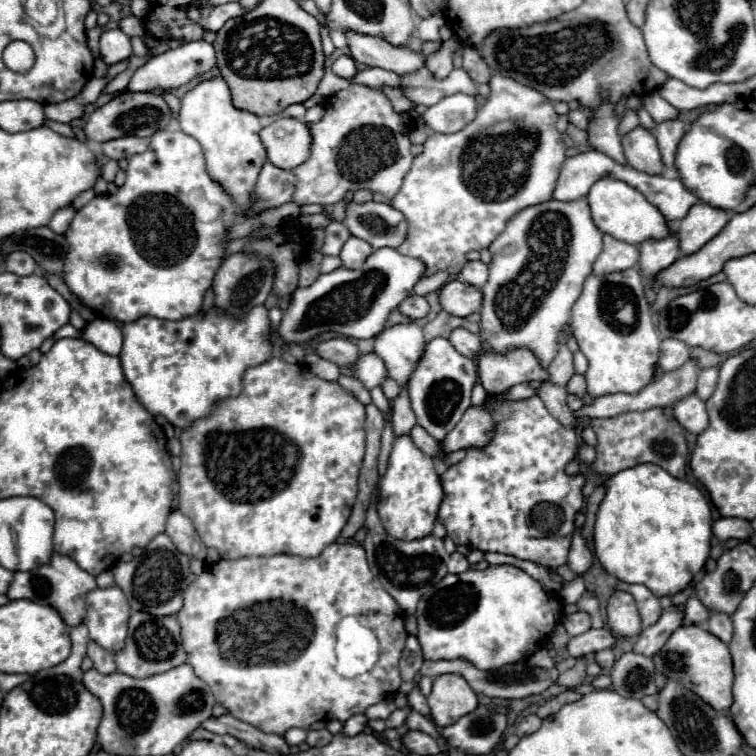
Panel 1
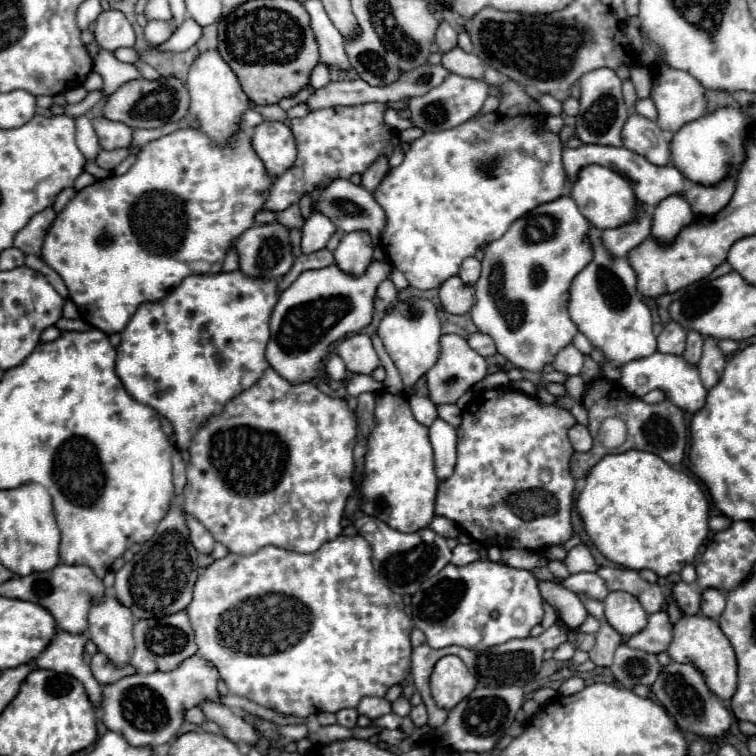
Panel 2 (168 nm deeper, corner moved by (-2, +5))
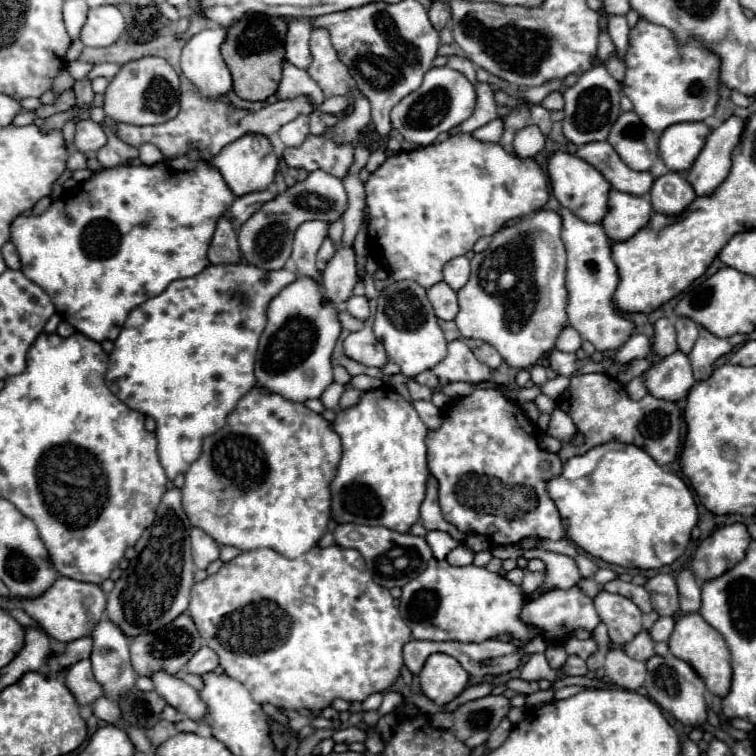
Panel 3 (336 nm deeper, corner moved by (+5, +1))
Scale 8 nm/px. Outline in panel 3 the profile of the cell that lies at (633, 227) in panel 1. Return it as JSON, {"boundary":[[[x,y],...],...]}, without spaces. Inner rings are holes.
{"boundary":[[[557,152],[549,160],[549,178],[551,178],[553,196],[559,200],[559,204],[563,208],[571,210],[577,218],[591,222],[591,224],[599,224],[603,220],[603,216],[607,214],[607,206],[609,206],[607,196],[609,196],[611,184],[603,178],[601,172],[591,168],[591,164],[587,164],[585,160],[579,160],[577,156],[571,156],[567,152]]]}

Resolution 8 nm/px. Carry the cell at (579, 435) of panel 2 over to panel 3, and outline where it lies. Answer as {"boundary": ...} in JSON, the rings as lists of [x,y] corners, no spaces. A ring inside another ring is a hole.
{"boundary":[[[555,406],[547,434],[557,440],[571,440],[575,436],[575,432],[577,432],[577,428],[575,428],[571,416],[567,412],[563,412],[559,406]]]}

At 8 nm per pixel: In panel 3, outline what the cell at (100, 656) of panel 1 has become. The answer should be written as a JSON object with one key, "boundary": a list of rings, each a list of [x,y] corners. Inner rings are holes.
{"boundary":[[[79,660],[73,664],[65,676],[65,684],[79,704],[91,704],[95,698],[103,696],[103,688],[93,676],[91,660]]]}

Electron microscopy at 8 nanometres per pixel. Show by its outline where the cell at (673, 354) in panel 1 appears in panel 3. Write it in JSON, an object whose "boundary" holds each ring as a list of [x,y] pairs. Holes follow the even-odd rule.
{"boundary":[[[661,318],[655,322],[655,334],[653,334],[653,346],[651,348],[661,358],[665,358],[677,350],[675,328],[673,328],[669,318]]]}

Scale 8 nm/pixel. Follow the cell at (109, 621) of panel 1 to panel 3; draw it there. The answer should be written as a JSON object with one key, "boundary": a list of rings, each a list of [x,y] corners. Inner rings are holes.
{"boundary":[[[101,620],[93,628],[91,638],[91,662],[95,678],[99,684],[103,684],[105,696],[115,700],[123,688],[133,688],[137,678],[129,658],[129,638],[111,620]]]}

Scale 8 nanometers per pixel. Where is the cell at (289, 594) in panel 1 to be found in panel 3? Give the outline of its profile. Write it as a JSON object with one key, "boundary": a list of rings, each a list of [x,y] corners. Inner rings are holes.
{"boundary":[[[337,544],[327,546],[327,548],[315,546],[307,554],[299,556],[295,560],[289,560],[289,558],[281,556],[279,552],[275,552],[271,548],[259,548],[259,550],[243,552],[237,558],[225,562],[217,574],[207,576],[201,582],[195,582],[195,586],[191,590],[191,604],[189,604],[187,614],[193,618],[197,630],[203,638],[203,644],[209,646],[219,656],[219,664],[229,678],[239,680],[249,690],[249,694],[253,696],[253,700],[257,704],[273,704],[273,706],[285,708],[285,710],[301,710],[301,708],[323,710],[323,708],[331,706],[333,700],[337,700],[337,698],[347,700],[347,702],[363,702],[371,694],[385,692],[387,688],[391,688],[397,682],[397,678],[401,674],[401,668],[403,668],[401,650],[411,640],[411,630],[407,628],[407,624],[399,616],[399,610],[395,608],[389,590],[379,588],[379,584],[375,584],[371,580],[371,574],[365,568],[363,556],[357,550],[343,548],[343,546],[337,546]]]}

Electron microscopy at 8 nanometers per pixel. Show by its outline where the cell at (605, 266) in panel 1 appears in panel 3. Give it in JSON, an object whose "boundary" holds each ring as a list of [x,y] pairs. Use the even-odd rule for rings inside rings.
{"boundary":[[[609,192],[609,210],[603,218],[603,230],[609,242],[623,242],[647,226],[653,214],[649,196],[631,196],[625,192]]]}

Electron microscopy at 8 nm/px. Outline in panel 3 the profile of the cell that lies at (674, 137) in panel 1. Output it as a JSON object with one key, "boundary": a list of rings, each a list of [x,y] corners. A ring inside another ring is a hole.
{"boundary":[[[639,20],[629,32],[629,50],[625,56],[623,92],[633,102],[635,114],[661,134],[679,122],[699,122],[715,112],[719,90],[719,58],[703,50],[695,40],[679,46],[663,26]]]}

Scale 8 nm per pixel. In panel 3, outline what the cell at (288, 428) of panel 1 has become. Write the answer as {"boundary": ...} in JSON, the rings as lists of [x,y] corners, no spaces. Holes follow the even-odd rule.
{"boundary":[[[255,386],[249,394],[245,394],[235,410],[227,416],[227,424],[225,428],[221,428],[219,432],[207,436],[203,440],[203,452],[201,456],[189,466],[189,470],[185,472],[185,484],[181,488],[181,494],[183,494],[183,510],[191,522],[191,526],[197,526],[201,530],[205,530],[217,544],[221,546],[235,546],[239,550],[257,550],[257,548],[271,548],[287,558],[297,558],[305,552],[309,552],[319,540],[321,536],[325,534],[327,530],[327,524],[329,524],[329,518],[331,518],[331,480],[335,478],[335,472],[337,472],[337,466],[339,466],[339,460],[341,460],[341,440],[339,440],[339,434],[333,430],[331,422],[325,420],[321,414],[309,410],[305,404],[301,402],[291,402],[291,400],[285,400],[283,396],[279,394],[273,394],[273,392],[267,392],[259,386]]]}

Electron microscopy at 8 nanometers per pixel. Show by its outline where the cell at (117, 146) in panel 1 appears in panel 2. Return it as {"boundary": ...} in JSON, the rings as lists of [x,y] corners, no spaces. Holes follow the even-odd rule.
{"boundary":[[[98,116],[92,120],[100,148],[104,150],[116,150],[116,148],[126,148],[132,142],[132,128],[126,124],[118,124],[112,120],[106,120],[104,116]]]}

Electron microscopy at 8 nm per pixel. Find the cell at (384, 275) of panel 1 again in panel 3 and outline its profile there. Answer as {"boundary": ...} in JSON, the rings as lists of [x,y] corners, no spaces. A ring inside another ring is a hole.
{"boundary":[[[309,276],[285,286],[267,306],[267,326],[255,360],[257,384],[293,402],[319,398],[333,382],[331,352],[343,330],[339,312],[339,306],[325,296],[323,284]]]}

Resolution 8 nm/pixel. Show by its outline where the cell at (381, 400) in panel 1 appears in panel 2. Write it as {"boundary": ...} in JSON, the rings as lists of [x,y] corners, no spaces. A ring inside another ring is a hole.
{"boundary":[[[354,334],[344,338],[338,344],[336,352],[344,360],[346,368],[356,374],[372,374],[372,370],[380,366],[380,358],[372,346],[370,336],[366,334]]]}

